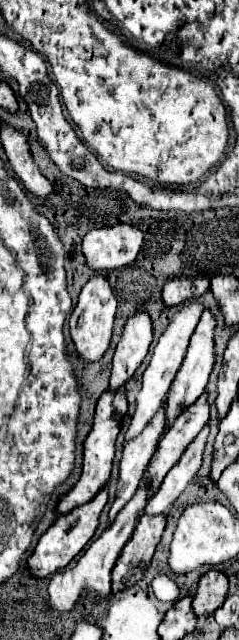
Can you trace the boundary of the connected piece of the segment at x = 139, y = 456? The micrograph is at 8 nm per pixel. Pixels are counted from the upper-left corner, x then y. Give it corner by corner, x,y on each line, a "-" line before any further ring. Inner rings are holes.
161,409
157,413
157,417
153,417
149,427
145,427
145,431
139,437
125,443
123,459
119,463
117,497
115,497
115,501
113,501
111,509
109,509
109,523
113,523
117,513
127,505
127,501
133,497
133,493
141,485
141,479
143,479
145,469
147,469
147,463
149,463
151,455
155,453
157,443
159,443
161,435
163,435
163,427
165,427
165,419
163,419
163,409

